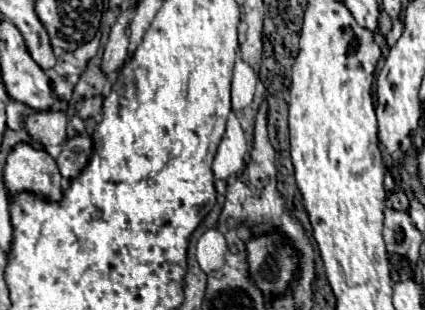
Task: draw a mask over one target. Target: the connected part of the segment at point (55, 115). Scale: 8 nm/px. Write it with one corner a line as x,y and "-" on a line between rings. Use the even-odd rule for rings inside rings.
35,110
27,116
23,126
29,136
43,146
61,144
67,140
67,114
63,110

